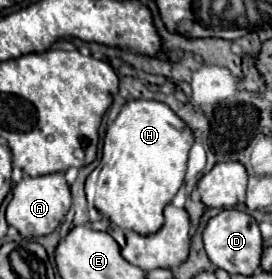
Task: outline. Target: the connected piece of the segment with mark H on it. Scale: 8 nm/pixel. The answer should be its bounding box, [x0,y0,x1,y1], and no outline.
[96,100,192,236]

